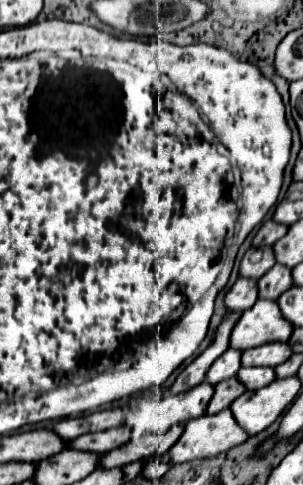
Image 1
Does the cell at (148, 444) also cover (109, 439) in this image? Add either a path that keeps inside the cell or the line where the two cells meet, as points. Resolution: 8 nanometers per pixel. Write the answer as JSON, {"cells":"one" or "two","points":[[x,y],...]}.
{"cells":"two","points":[[101,455],[111,452],[116,448],[121,448],[124,444],[127,444],[131,439]]}

